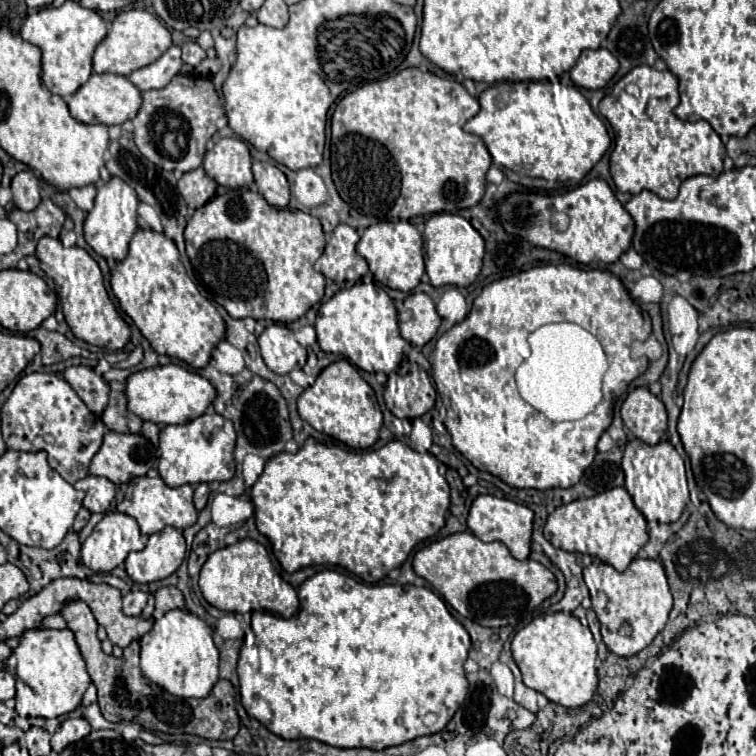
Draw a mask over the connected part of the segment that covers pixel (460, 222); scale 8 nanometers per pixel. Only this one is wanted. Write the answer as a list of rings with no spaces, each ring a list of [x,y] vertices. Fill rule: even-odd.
[[[437,213],[425,223],[423,239],[425,239],[425,271],[433,287],[443,285],[469,287],[477,279],[483,265],[485,241],[467,219],[453,213]]]

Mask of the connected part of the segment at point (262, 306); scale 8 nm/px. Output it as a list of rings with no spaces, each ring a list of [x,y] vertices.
[[[233,189],[233,191],[225,191],[221,195],[215,195],[211,201],[207,201],[203,207],[199,207],[193,217],[189,219],[187,227],[185,227],[185,243],[187,243],[187,255],[191,259],[191,265],[193,265],[193,271],[195,271],[195,277],[197,277],[197,283],[203,291],[203,295],[215,303],[219,303],[231,317],[235,319],[245,319],[245,317],[253,317],[253,319],[269,319],[269,321],[275,321],[275,323],[291,323],[299,317],[303,317],[315,303],[319,303],[323,299],[323,293],[325,293],[325,277],[323,273],[315,271],[315,261],[321,257],[323,253],[323,247],[327,243],[325,239],[325,233],[321,229],[321,223],[317,217],[309,215],[309,213],[303,213],[299,209],[277,209],[273,205],[269,205],[257,191],[253,189]]]

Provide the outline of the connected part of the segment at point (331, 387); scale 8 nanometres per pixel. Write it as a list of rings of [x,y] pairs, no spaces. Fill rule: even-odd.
[[[335,361],[321,371],[317,381],[303,391],[297,399],[299,415],[319,433],[325,433],[353,449],[369,449],[383,425],[383,413],[375,399],[375,391],[359,375],[359,371],[349,361]]]

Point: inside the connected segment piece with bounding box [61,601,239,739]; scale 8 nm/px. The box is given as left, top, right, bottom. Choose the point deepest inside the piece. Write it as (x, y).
(125, 694)

